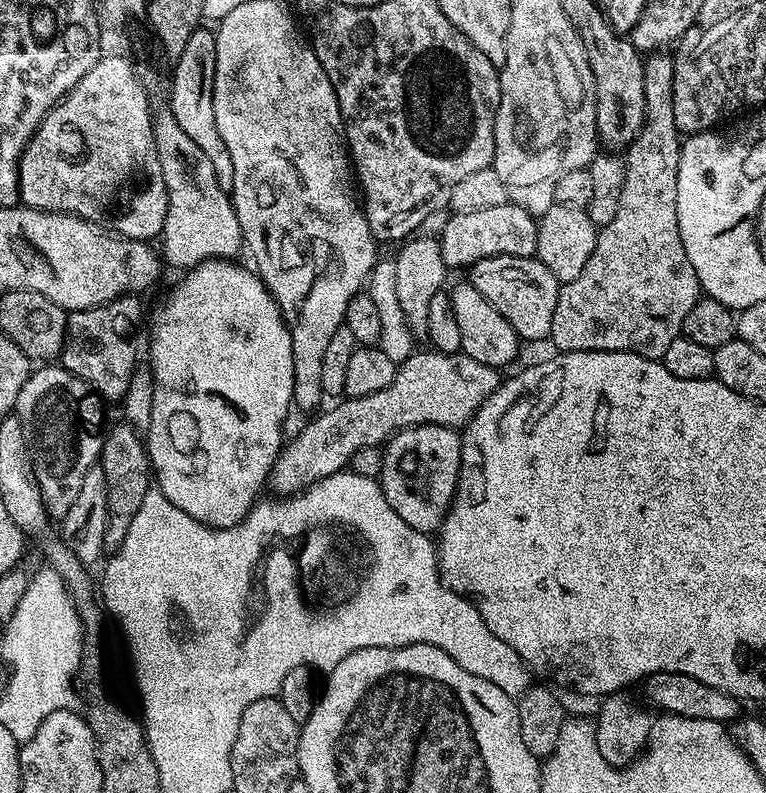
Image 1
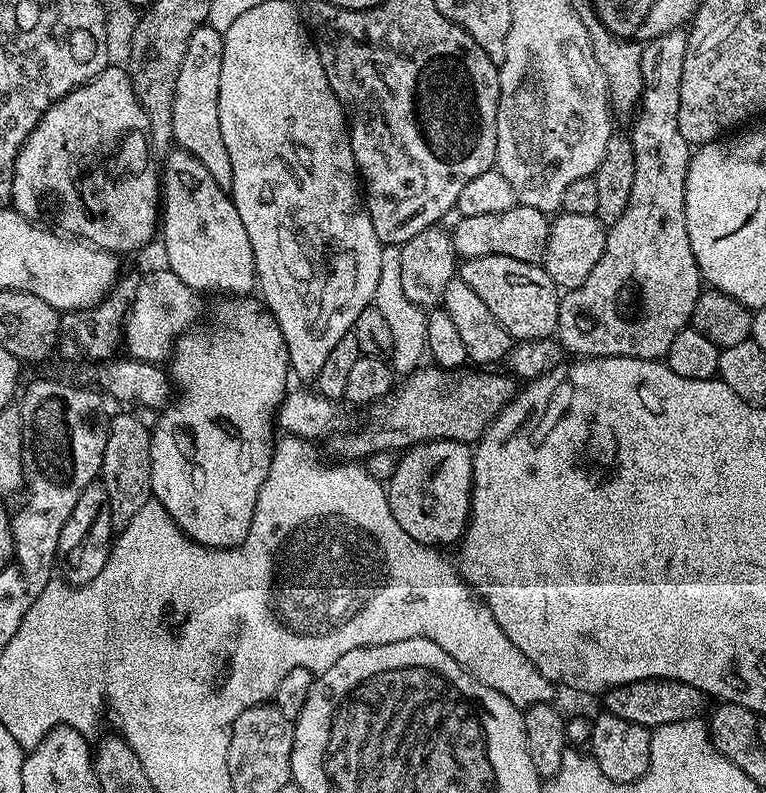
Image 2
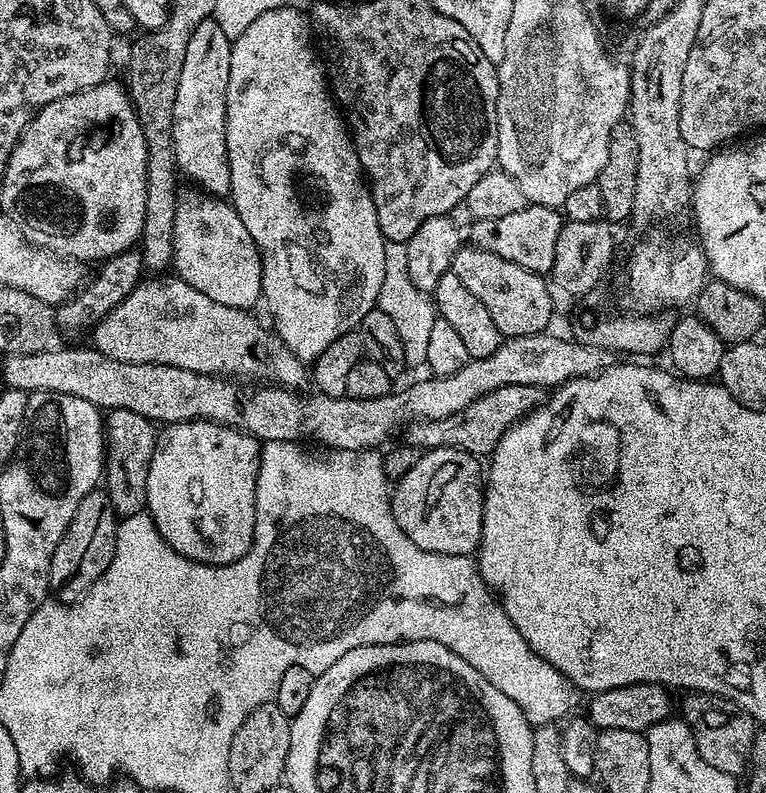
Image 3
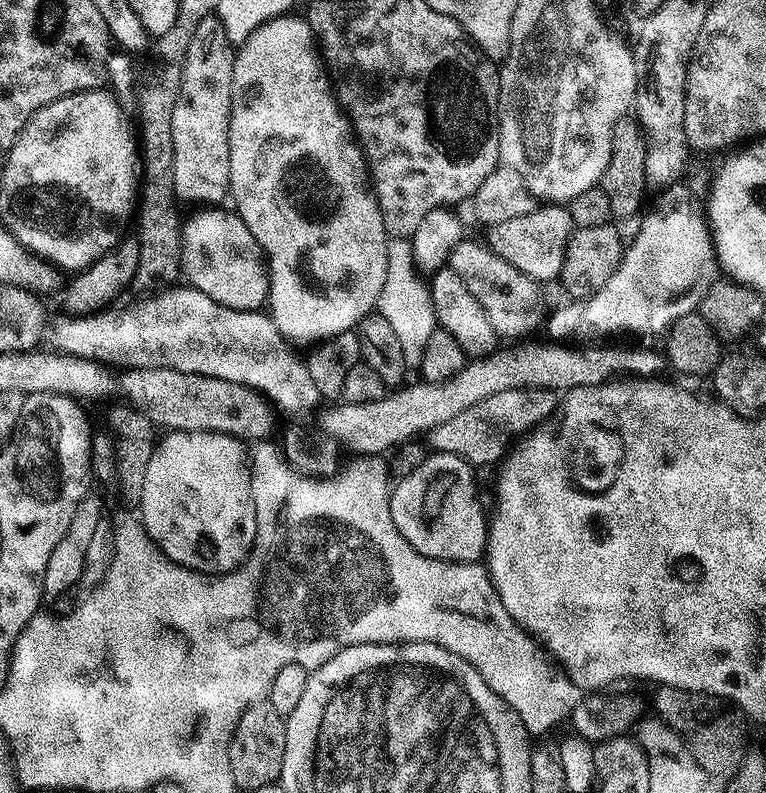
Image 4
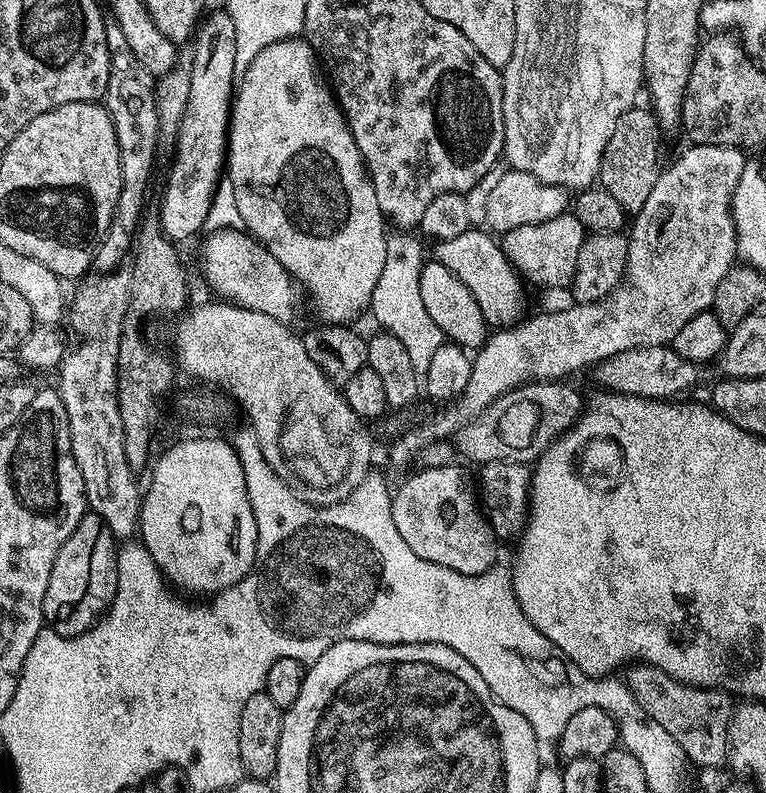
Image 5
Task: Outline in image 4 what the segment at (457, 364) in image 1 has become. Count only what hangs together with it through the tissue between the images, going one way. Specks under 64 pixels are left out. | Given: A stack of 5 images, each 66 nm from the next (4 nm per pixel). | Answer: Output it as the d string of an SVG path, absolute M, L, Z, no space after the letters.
M511 388L498 394L490 394L490 398L470 406L470 410L462 410L462 414L450 418L450 422L442 422L442 426L431 428L426 433L427 447L462 456L473 466L492 463L495 465L509 451L513 443L512 436L519 437L527 433L545 423L557 411L556 396L555 391L547 388Z

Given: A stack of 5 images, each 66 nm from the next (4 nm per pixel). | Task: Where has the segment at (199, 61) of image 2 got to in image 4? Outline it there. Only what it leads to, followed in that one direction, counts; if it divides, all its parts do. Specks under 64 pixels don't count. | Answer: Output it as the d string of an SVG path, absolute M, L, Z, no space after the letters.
M213 14L198 22L194 38L190 38L190 50L186 50L186 62L182 74L180 103L174 106L174 122L170 122L170 134L174 134L174 192L177 201L185 200L192 206L216 206L229 195L230 189L230 106L232 105L232 79L234 78L234 45L222 26L219 16Z

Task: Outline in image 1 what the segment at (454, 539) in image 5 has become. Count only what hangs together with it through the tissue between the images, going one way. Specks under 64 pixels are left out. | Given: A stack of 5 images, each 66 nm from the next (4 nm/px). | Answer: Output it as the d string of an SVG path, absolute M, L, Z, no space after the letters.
M423 424L413 428L403 428L392 436L383 445L382 470L378 477L378 483L386 502L394 506L394 514L419 532L435 533L445 516L448 507L452 505L452 499L456 493L456 483L460 477L460 438L461 433L455 428L438 426L437 424Z

